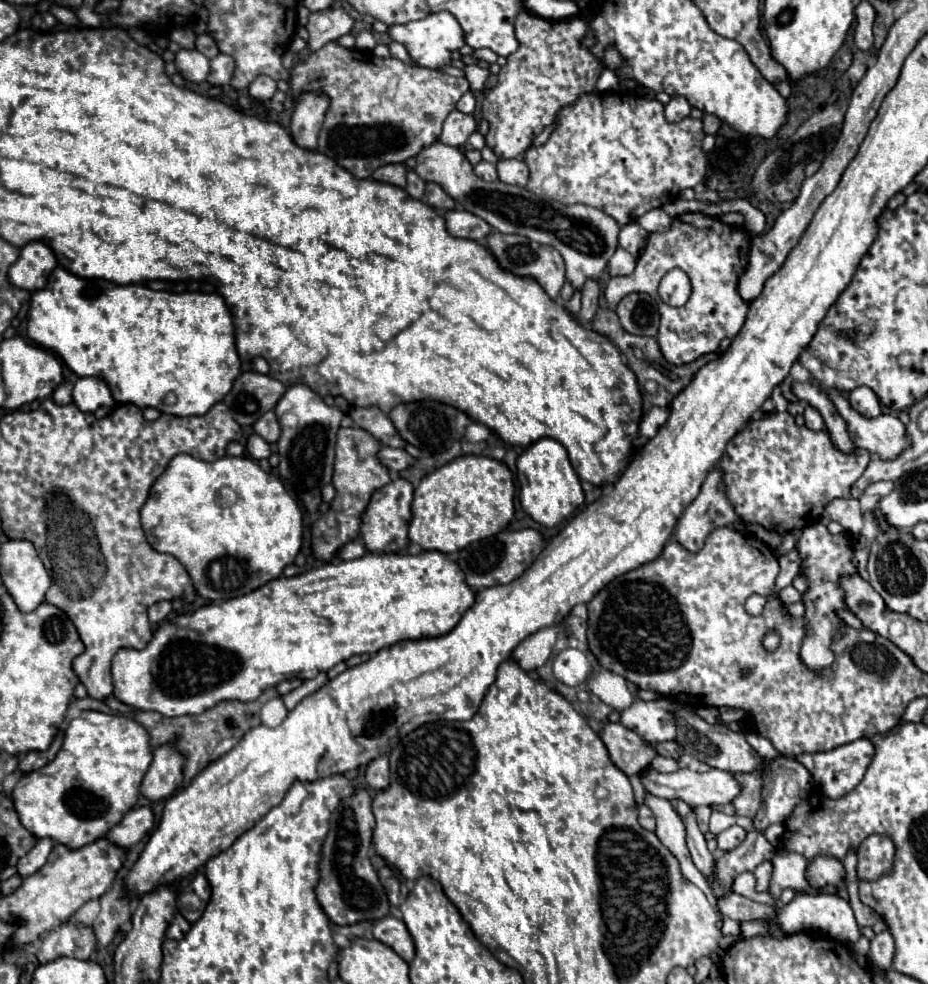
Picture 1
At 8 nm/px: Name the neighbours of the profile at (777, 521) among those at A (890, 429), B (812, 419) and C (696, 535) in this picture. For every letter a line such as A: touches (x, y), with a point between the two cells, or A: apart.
A: touches (865, 449)
B: touches (812, 429)
C: touches (726, 496)

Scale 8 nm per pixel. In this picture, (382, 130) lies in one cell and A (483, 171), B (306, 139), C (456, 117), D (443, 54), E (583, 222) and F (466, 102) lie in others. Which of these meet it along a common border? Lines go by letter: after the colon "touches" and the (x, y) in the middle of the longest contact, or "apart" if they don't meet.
A: apart
B: touches (323, 120)
C: touches (442, 124)
D: touches (427, 67)
E: touches (423, 149)
F: touches (460, 98)

